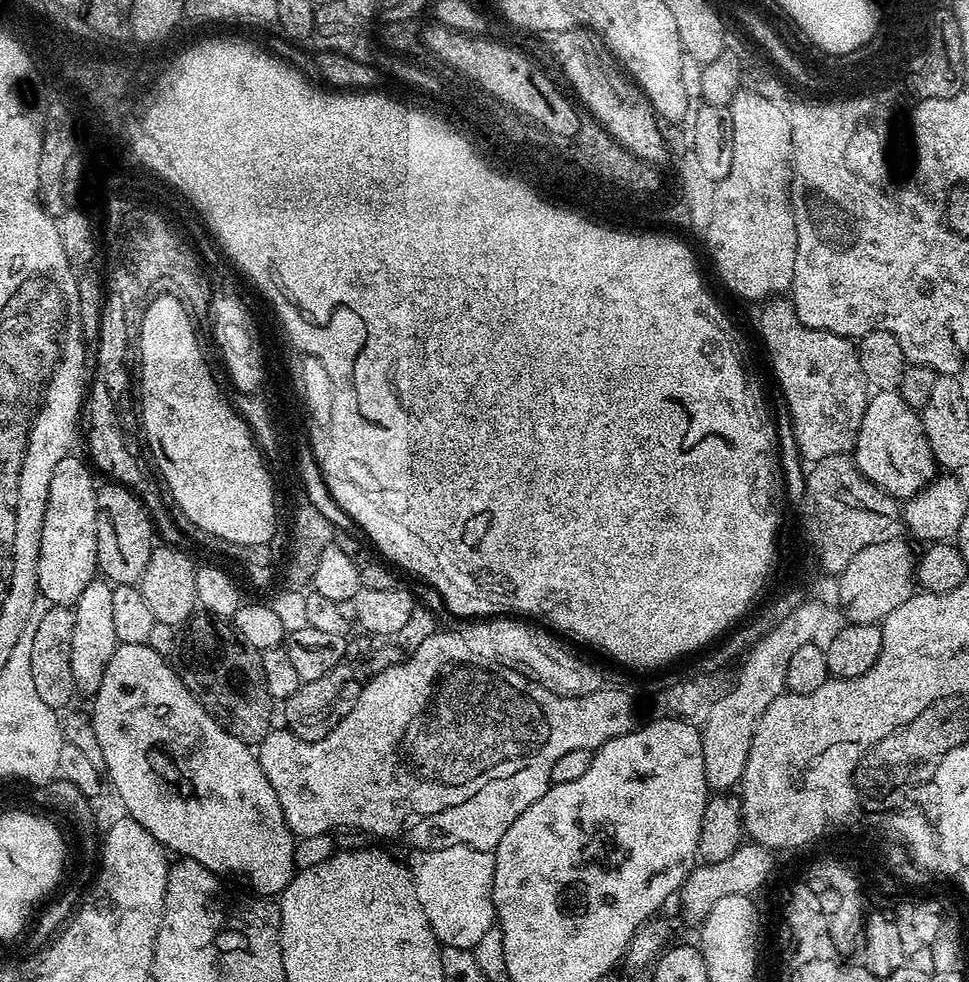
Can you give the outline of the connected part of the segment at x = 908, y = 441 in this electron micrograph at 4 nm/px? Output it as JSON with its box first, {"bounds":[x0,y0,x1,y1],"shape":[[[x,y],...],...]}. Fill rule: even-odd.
{"bounds":[854,390,938,502],"shape":[[[880,390],[869,399],[856,439],[854,459],[866,479],[900,502],[907,502],[919,495],[938,476],[938,465],[924,433],[921,413],[906,406],[896,390]]]}

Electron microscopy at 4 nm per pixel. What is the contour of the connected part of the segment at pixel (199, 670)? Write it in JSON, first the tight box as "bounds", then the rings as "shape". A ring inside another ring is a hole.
{"bounds":[174,614,274,746],"shape":[[[193,614],[179,629],[176,637],[174,667],[180,673],[181,682],[219,724],[243,744],[258,746],[267,738],[272,724],[274,701],[266,690],[266,678],[262,674],[261,652],[250,646],[227,619],[211,614]]]}

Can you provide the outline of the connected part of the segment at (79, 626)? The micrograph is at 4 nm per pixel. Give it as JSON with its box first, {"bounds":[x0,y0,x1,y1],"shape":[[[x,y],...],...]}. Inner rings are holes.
{"bounds":[70,578,118,698],"shape":[[[97,578],[86,586],[86,590],[76,599],[74,605],[74,638],[70,638],[70,674],[72,687],[87,698],[95,697],[98,686],[106,674],[106,666],[118,647],[114,634],[112,615],[113,585],[103,578]]]}

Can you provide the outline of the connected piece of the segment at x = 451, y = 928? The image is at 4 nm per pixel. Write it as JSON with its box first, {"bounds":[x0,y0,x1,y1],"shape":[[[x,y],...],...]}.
{"bounds":[412,844,498,949],"shape":[[[455,844],[449,848],[439,848],[433,852],[413,851],[412,885],[418,894],[418,902],[422,902],[422,910],[434,930],[437,940],[441,945],[450,945],[460,948],[475,949],[475,944],[487,934],[493,931],[494,921],[498,913],[492,898],[494,886],[494,870],[496,869],[496,857],[492,852],[483,852],[477,848],[467,848],[464,844]]]}

